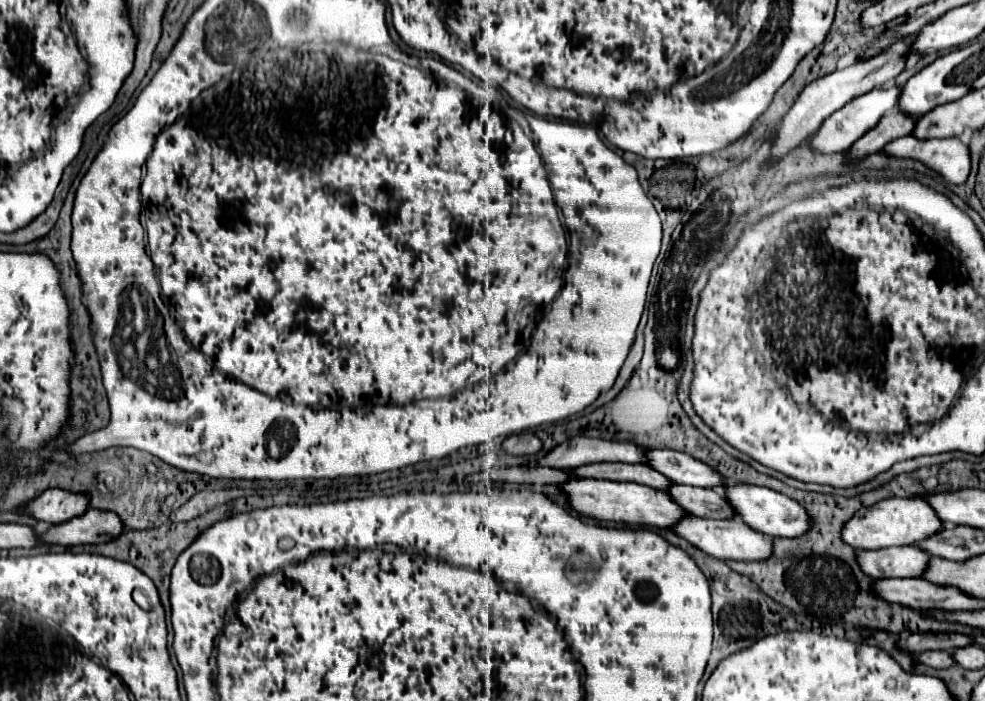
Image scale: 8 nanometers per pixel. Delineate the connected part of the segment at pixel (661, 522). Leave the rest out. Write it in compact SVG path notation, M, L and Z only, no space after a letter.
M572 479L564 485L558 485L568 499L568 505L584 517L592 517L596 521L616 521L616 523L632 523L632 525L654 525L654 527L670 527L680 521L686 513L668 497L662 489L644 487L638 483L616 483L604 479Z

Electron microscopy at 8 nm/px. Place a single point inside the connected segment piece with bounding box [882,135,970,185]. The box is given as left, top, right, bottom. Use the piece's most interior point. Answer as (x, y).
(950, 157)

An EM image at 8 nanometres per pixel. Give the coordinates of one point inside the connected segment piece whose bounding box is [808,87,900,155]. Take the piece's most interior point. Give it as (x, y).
(841, 129)

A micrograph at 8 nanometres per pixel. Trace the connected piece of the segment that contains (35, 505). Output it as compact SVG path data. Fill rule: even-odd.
M48 489L44 491L44 495L36 497L26 507L22 507L20 513L32 515L44 523L54 525L60 521L68 521L76 515L82 515L86 507L88 507L86 495L74 495L62 489Z

